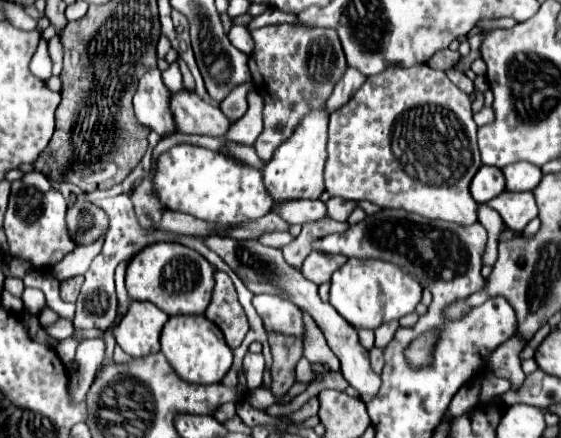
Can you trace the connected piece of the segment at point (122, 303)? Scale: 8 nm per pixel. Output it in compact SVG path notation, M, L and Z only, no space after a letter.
M122 261L115 271L115 287L118 300L118 313L124 315L128 310L131 299L125 287L125 273L128 261Z

